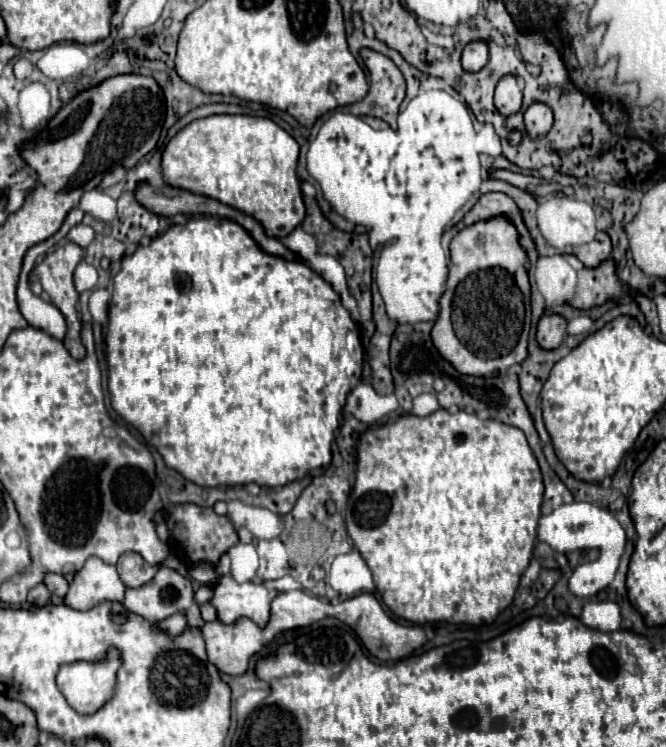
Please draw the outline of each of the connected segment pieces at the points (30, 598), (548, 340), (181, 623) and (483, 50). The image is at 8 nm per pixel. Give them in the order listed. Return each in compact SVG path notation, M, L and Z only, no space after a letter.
M37 584L27 594L27 604L29 606L45 606L45 604L49 604L49 600L51 600L51 592L47 590L45 584Z
M543 314L543 318L539 320L539 326L537 326L537 340L539 340L539 346L545 348L545 350L553 350L557 348L563 338L565 338L565 328L567 328L567 320L559 314Z
M177 612L177 616L169 616L169 620L157 622L155 628L157 628L159 632L169 634L169 636L181 636L181 632L185 632L185 628L187 628L185 612Z
M475 40L475 42L467 44L463 50L463 56L461 56L461 64L469 72L479 72L487 64L487 60L489 60L487 40Z

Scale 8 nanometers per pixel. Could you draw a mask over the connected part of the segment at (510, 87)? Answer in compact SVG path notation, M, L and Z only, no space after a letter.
M505 74L495 88L495 106L503 116L511 116L515 112L521 110L521 100L523 100L523 92L519 86L517 76L513 74Z

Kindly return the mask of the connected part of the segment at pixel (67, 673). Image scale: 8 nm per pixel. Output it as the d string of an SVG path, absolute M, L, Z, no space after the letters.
M109 648L107 656L99 662L81 662L79 660L79 662L63 664L57 674L57 686L75 712L89 716L89 714L101 710L113 698L113 688L117 684L119 668L121 668L121 652L117 652L117 648Z

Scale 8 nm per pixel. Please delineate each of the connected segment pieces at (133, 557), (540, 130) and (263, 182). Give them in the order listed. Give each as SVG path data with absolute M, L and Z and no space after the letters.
M127 552L119 558L117 572L127 588L139 588L141 584L147 584L155 576L157 566L147 564L143 556L137 552Z
M543 102L531 104L525 110L525 126L527 126L529 136L547 134L549 128L553 126L553 110L547 104L543 104Z
M217 114L177 132L165 146L161 168L167 184L237 208L261 222L267 236L285 238L305 220L297 160L299 144L273 120Z

